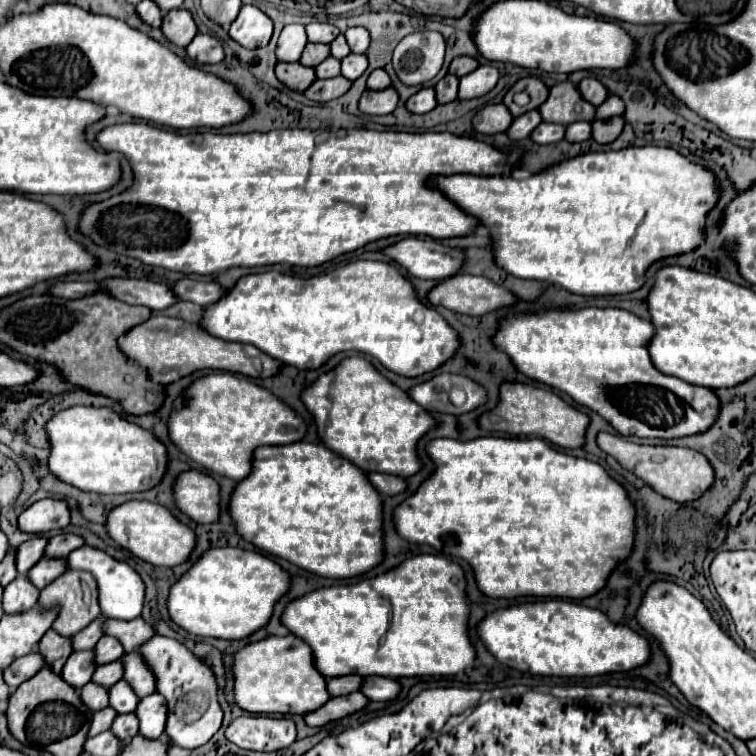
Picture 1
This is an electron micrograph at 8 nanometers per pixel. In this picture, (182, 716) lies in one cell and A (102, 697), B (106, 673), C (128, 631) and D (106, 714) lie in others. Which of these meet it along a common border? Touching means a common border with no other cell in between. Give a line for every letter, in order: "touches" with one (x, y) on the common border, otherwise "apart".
A: apart
B: apart
C: touches (145, 641)
D: apart

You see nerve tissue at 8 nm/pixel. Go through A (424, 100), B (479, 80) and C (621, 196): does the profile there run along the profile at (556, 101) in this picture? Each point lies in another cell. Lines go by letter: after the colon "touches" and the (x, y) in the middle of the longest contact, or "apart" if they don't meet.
A: apart
B: apart
C: apart

